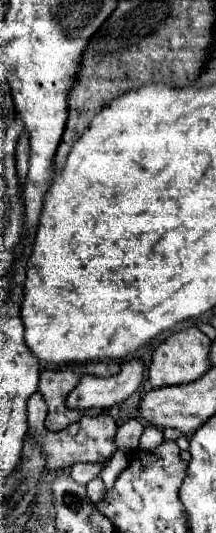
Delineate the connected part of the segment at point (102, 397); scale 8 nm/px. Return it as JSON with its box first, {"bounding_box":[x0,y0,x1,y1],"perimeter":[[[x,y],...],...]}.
{"bounding_box":[66,358,144,408],"perimeter":[[[138,358],[126,360],[122,370],[110,378],[96,378],[82,374],[76,388],[68,394],[66,404],[70,408],[108,408],[116,402],[124,402],[136,392],[144,376],[144,362]]]}

